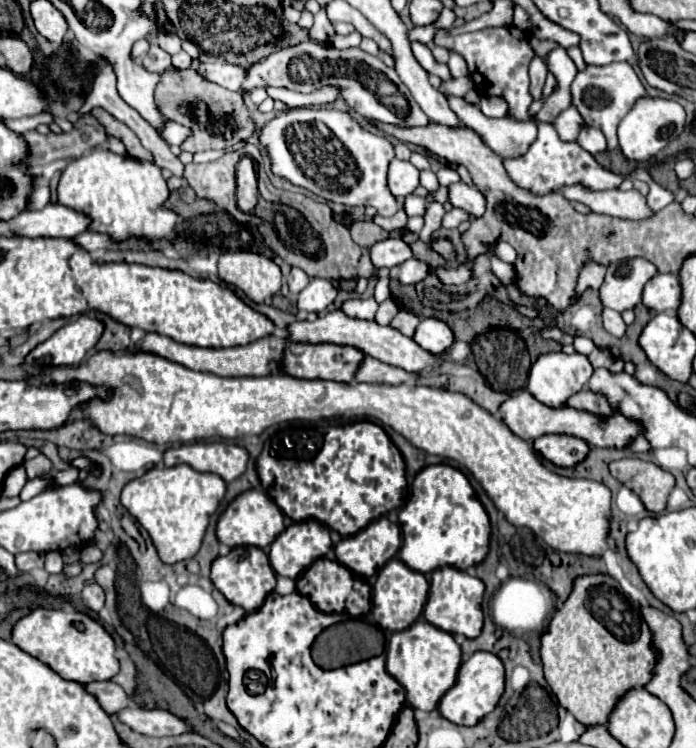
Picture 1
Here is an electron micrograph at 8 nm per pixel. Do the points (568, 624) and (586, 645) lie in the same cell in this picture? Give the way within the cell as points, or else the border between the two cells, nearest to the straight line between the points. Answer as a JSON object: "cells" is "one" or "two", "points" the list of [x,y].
{"cells":"one","points":[[580,633]]}

